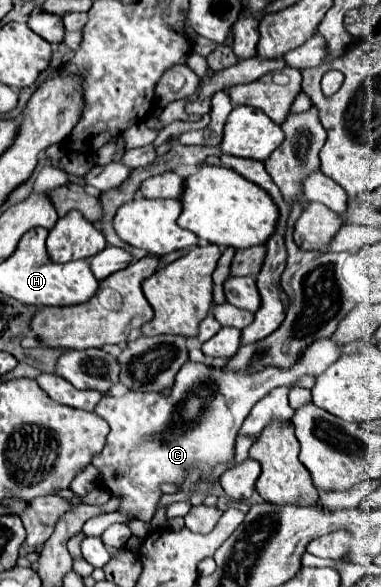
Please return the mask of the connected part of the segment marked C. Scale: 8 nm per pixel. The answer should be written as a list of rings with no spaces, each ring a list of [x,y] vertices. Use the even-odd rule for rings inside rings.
[[[333,337],[317,339],[315,343],[311,343],[303,349],[303,355],[299,355],[301,359],[297,359],[295,365],[263,367],[263,371],[257,371],[255,375],[243,375],[243,371],[225,371],[219,367],[205,365],[205,363],[187,361],[181,367],[181,371],[177,373],[177,383],[173,385],[173,389],[167,395],[163,395],[163,393],[125,393],[121,397],[103,395],[103,399],[95,407],[95,413],[109,423],[111,431],[107,435],[105,449],[99,455],[95,455],[95,459],[91,459],[91,463],[101,473],[103,487],[113,497],[119,499],[117,511],[123,515],[135,515],[137,519],[151,523],[151,519],[159,507],[159,501],[163,497],[161,487],[175,485],[179,491],[183,491],[187,479],[193,473],[199,473],[199,479],[189,489],[191,497],[195,497],[195,495],[205,497],[209,493],[209,489],[213,487],[213,481],[209,481],[211,471],[217,465],[227,465],[233,461],[235,437],[237,437],[237,431],[239,431],[243,419],[249,415],[251,407],[275,387],[283,387],[283,385],[291,387],[291,383],[295,383],[295,379],[301,379],[303,375],[313,375],[313,377],[321,375],[341,355],[341,347],[343,345],[335,343]]]

